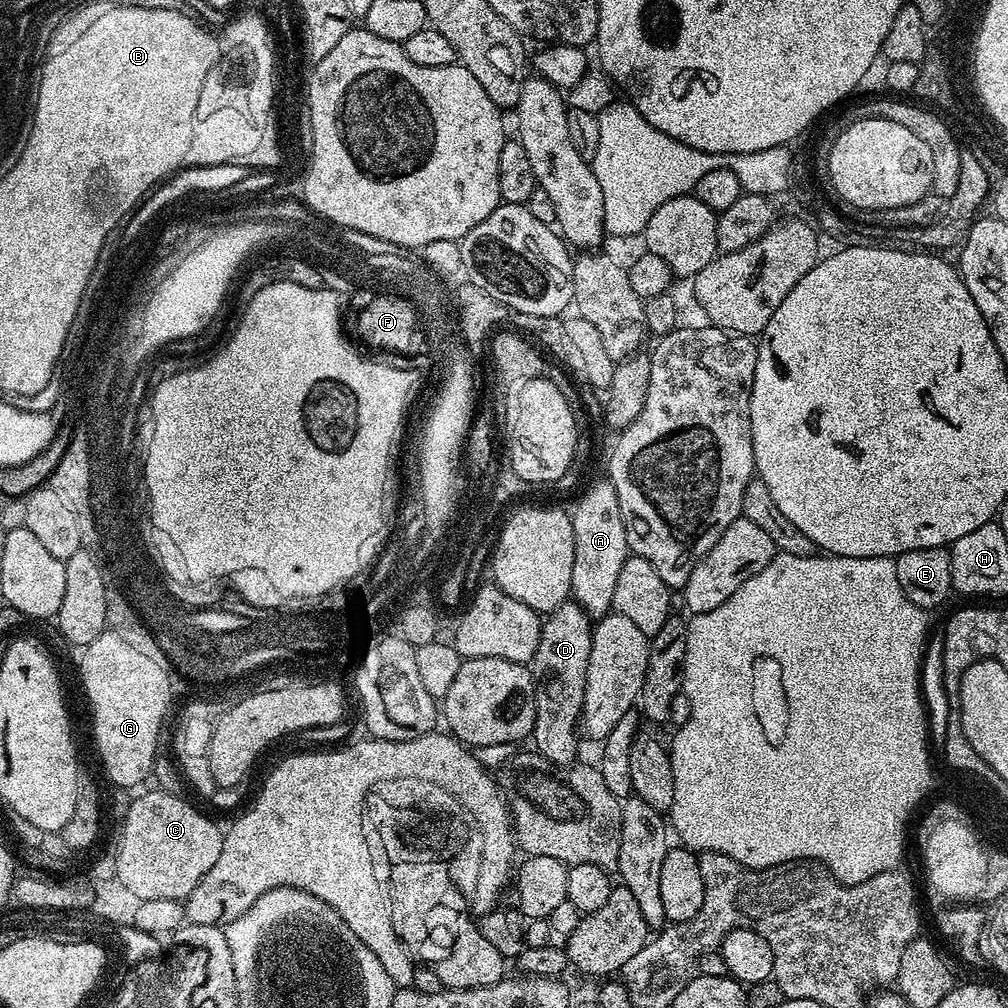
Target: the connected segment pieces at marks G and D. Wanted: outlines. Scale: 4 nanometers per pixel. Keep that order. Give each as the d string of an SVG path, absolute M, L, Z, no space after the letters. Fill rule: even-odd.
M106 630L94 642L90 642L83 649L84 657L80 660L80 680L84 683L84 692L88 695L88 704L92 707L92 736L96 739L96 752L100 755L100 764L104 767L104 772L108 775L108 780L112 784L117 784L120 790L127 790L133 786L134 782L139 782L146 775L153 772L153 764L158 753L156 743L160 740L160 727L164 724L164 715L168 712L168 707L172 704L172 680L168 677L169 669L159 665L153 659L146 658L145 655L136 651L130 646L130 639L116 631Z
M569 598L564 601L563 604L559 604L553 612L547 613L543 617L542 623L540 625L540 637L538 638L538 650L534 650L534 658L530 665L532 670L532 681L536 684L536 689L534 690L534 726L532 727L532 735L530 737L531 743L536 743L534 745L535 751L545 759L549 761L552 766L558 766L558 764L568 764L576 756L576 732L578 736L578 725L580 724L580 711L584 705L584 691L586 690L586 670L590 666L590 646L592 645L592 630L594 627L593 617L588 616L584 613L584 607L581 604L577 604L575 600Z

